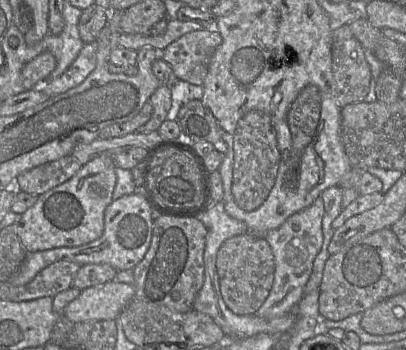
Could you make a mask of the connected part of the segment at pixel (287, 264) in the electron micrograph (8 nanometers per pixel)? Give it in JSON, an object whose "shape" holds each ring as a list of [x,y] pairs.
{"shape":[[[319,197],[311,206],[290,216],[279,230],[267,232],[267,236],[263,237],[270,245],[275,257],[275,278],[267,299],[260,310],[253,315],[266,319],[282,317],[289,313],[297,316],[297,307],[305,296],[305,287],[310,279],[314,260],[323,246],[324,212],[323,201]]]}

